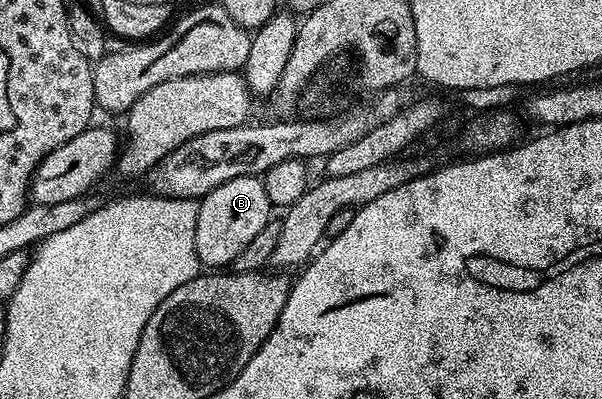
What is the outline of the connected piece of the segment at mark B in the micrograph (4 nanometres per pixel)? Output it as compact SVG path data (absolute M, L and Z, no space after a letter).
M248 175L236 177L218 185L210 193L206 193L199 200L198 229L194 229L194 245L200 258L201 264L208 269L224 269L231 265L262 233L262 228L270 222L270 213L274 208L270 197L266 197L264 180L259 175Z

